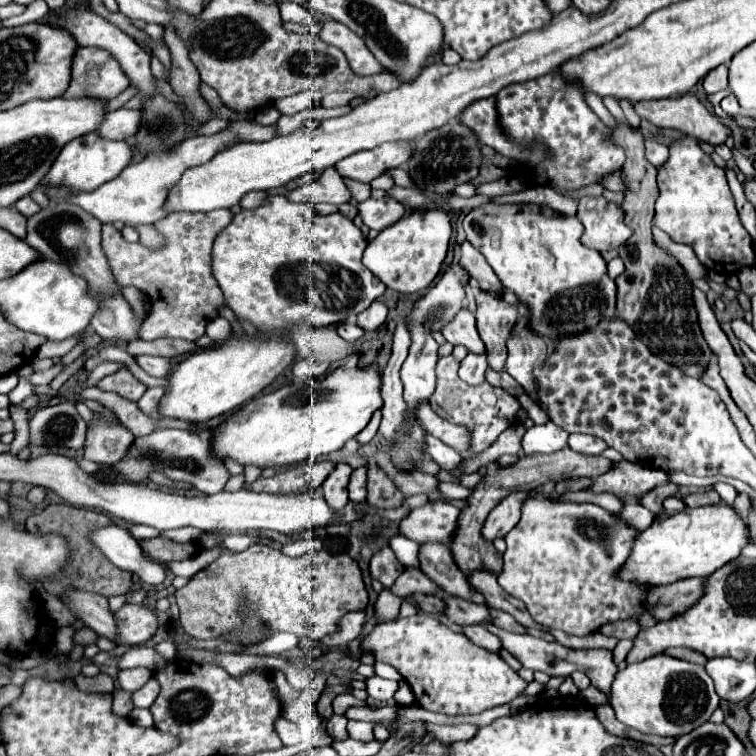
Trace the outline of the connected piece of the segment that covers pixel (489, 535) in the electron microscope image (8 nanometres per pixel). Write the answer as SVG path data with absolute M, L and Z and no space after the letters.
M523 491L519 493L511 493L509 497L505 497L497 509L493 509L487 519L485 519L485 525L481 529L481 535L493 543L495 539L503 539L505 533L509 533L509 529L513 529L519 521L519 515L521 515L521 503L527 499L527 495Z

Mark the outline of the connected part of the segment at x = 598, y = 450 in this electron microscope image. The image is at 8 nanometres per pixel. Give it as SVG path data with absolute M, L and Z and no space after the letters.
M571 435L569 437L569 447L577 453L585 453L585 455L601 455L607 445L605 441L593 437L593 435Z

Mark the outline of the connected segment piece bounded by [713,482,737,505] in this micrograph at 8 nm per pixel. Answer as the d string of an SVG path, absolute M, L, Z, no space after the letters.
M715 483L715 487L713 487L719 495L721 495L721 499L723 499L723 503L727 503L727 505L733 505L733 501L735 501L735 497L737 497L737 491L731 487L731 485L727 485L727 483Z

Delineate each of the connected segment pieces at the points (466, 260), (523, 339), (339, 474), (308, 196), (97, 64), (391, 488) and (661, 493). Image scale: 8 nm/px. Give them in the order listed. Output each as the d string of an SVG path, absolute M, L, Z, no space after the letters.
M465 241L461 245L461 261L459 263L469 273L469 277L476 280L486 280L492 284L500 284L493 269L487 265L485 257L469 241Z
M521 309L521 321L515 327L515 337L509 339L509 357L507 357L507 373L521 383L521 387L525 389L525 393L543 409L545 405L541 405L541 401L537 401L537 381L533 377L533 371L537 367L541 367L545 363L547 357L547 343L537 335L531 333L531 329L527 329L527 319L529 313L527 309Z
M345 463L335 465L333 473L323 481L321 485L321 495L325 497L327 505L331 505L335 511L343 509L347 505L347 483L349 483L349 475L351 475L351 467Z
M329 167L329 169L325 169L325 173L317 181L303 185L299 189L293 189L285 197L293 203L303 201L309 205L317 205L317 203L341 205L341 203L347 203L351 199L351 193L347 191L341 175L333 167Z
M79 47L73 57L73 79L65 97L97 97L113 99L129 87L129 77L125 77L121 65L111 57L111 53L97 47Z
M373 461L367 463L367 497L365 501L379 509L397 509L403 505L403 493Z
M673 483L657 485L657 487L653 487L651 491L643 493L643 495L639 497L639 503L641 503L645 509L649 509L651 513L657 515L657 513L663 511L663 499L669 497L669 495L675 495L677 491L679 491L679 487L673 485Z

